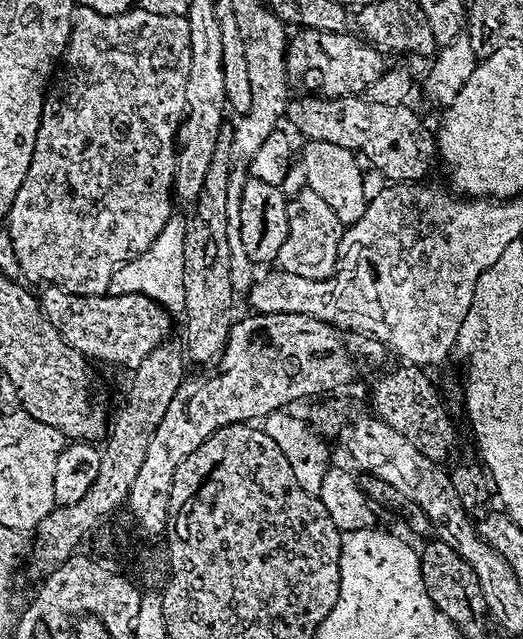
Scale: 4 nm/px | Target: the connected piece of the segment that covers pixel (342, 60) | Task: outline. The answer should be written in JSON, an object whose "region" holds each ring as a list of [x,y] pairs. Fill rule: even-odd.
{"region":[[[306,28],[297,33],[288,43],[285,56],[287,75],[293,79],[306,76],[311,91],[328,97],[362,94],[386,71],[385,53],[375,45],[361,42],[357,35],[349,31],[326,32]]]}

